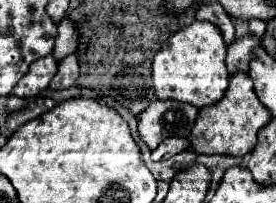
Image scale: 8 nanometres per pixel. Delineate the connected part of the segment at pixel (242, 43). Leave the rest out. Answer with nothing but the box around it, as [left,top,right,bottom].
[227,33,259,75]

